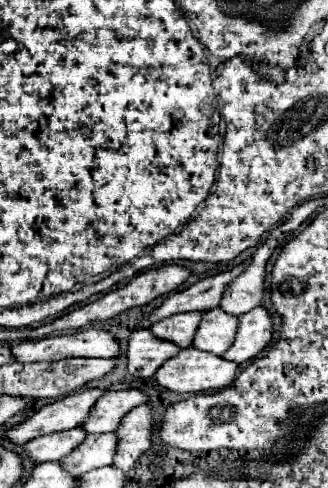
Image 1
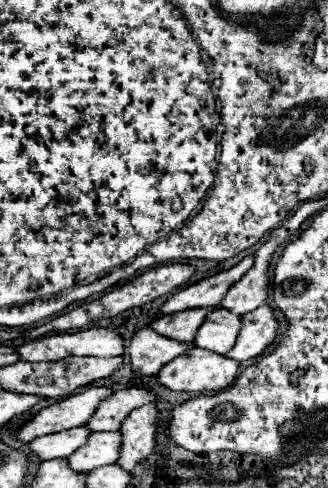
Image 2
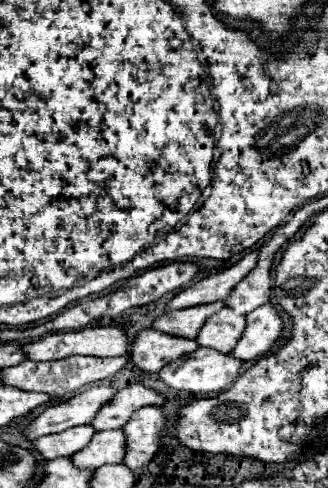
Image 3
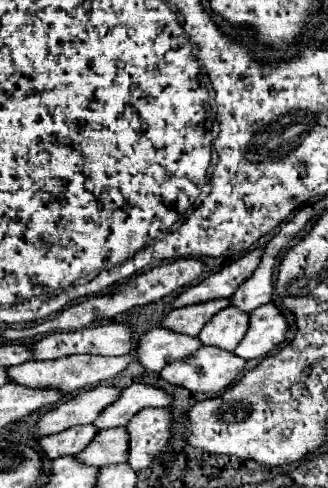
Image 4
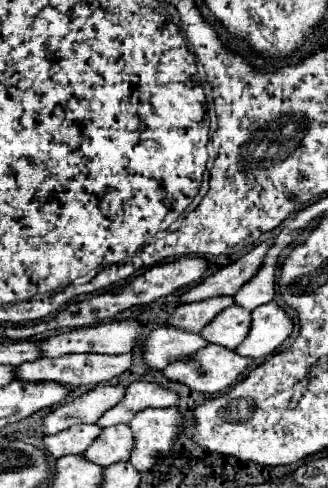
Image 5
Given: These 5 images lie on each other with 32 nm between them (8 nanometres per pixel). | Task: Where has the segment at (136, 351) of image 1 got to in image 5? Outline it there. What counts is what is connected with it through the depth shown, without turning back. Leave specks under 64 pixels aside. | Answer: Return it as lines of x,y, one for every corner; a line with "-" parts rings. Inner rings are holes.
162,326
146,338
144,362
156,370
164,370
168,364
184,360
204,346
208,346
208,340
204,340
200,334
180,332
178,328

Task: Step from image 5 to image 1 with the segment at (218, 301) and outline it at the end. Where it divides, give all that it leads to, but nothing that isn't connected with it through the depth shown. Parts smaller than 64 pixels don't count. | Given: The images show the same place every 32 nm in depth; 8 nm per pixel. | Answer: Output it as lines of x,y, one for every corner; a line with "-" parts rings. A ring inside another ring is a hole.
184,312
184,314
176,314
176,316
168,316
164,320
160,320
158,324
152,324
152,332
154,336
162,338
162,340
170,340
174,344
178,344
180,348
188,348
194,332
202,320
204,312

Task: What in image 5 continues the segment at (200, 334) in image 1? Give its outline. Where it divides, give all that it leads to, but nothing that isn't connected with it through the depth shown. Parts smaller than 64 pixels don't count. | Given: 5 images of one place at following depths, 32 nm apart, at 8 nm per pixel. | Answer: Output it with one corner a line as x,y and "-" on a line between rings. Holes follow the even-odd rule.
234,304
222,310
200,334
212,344
234,350
248,334
248,324
252,324
252,314
246,308
238,308
238,304

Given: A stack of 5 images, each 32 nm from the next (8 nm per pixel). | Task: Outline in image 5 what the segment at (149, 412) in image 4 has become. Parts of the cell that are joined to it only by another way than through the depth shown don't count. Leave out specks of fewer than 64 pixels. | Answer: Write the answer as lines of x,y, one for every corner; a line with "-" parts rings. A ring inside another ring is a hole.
146,408
134,416
134,420
130,422
130,428
136,438
136,448
132,452
130,462
136,470
146,472
158,462
162,454
168,454
174,448
178,436
184,430
184,414
180,412
180,408

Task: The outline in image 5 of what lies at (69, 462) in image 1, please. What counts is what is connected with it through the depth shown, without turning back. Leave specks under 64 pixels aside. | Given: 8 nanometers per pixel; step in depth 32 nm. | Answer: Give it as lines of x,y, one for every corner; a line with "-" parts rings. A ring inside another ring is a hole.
126,424
104,428
96,442
84,452
84,456
100,466
126,462
128,456
132,456
132,428

